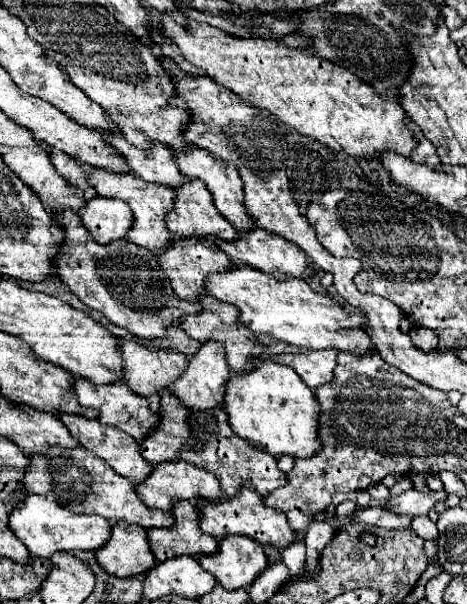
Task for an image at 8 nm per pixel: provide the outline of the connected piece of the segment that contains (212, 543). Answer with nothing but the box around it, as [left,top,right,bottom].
[147,500,217,562]

